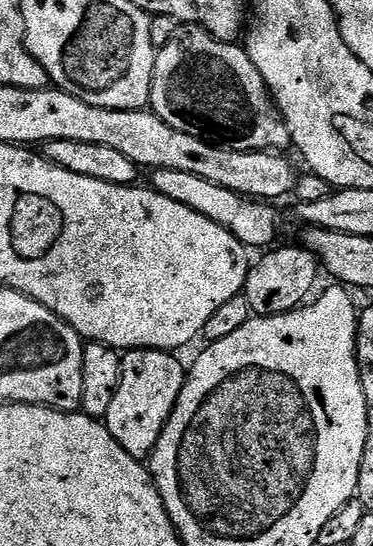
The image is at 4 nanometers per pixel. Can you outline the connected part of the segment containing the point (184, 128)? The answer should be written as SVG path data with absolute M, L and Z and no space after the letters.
M199 28L177 29L170 44L157 49L150 109L163 122L170 124L170 128L202 138L214 146L223 146L226 150L284 152L292 146L290 128L269 94L258 68L254 68L247 49L240 44L220 42Z

